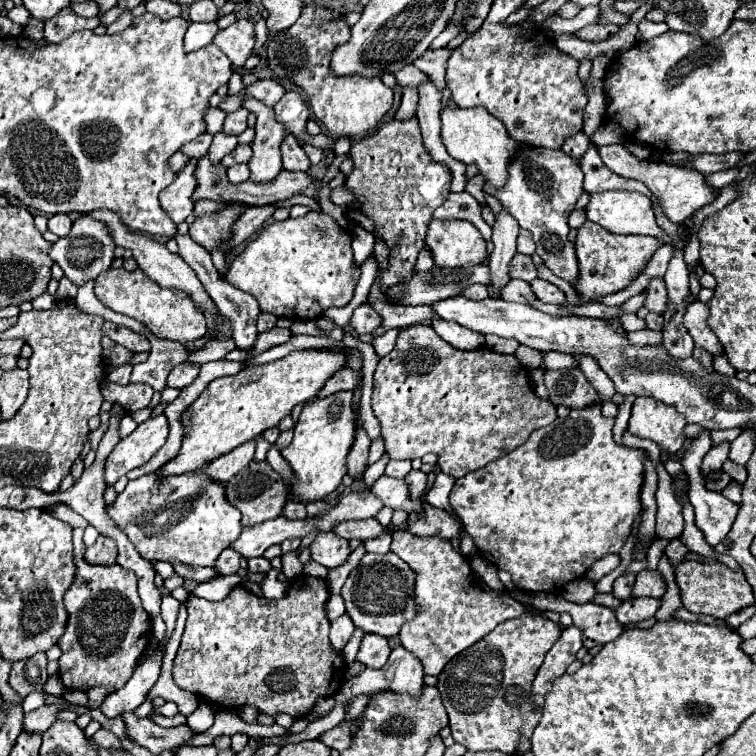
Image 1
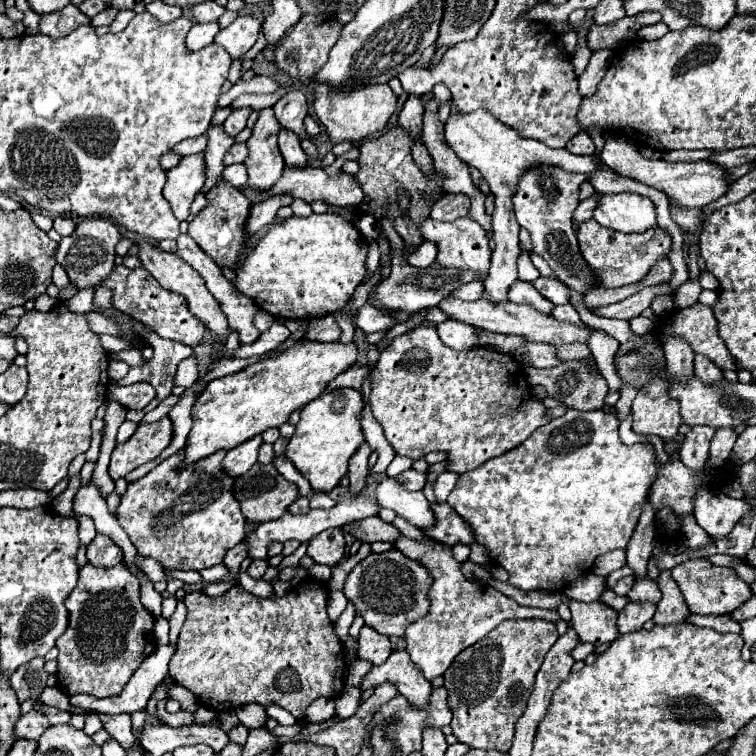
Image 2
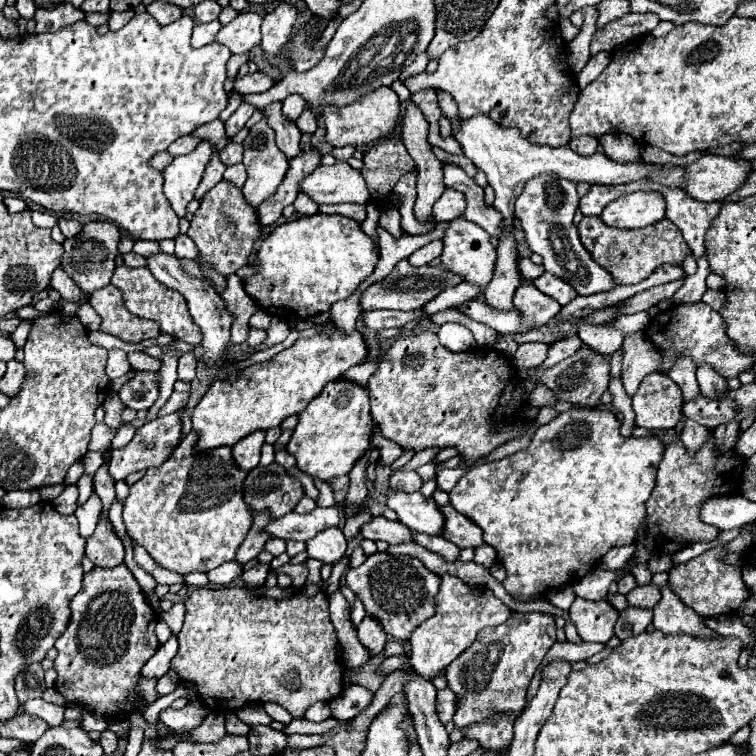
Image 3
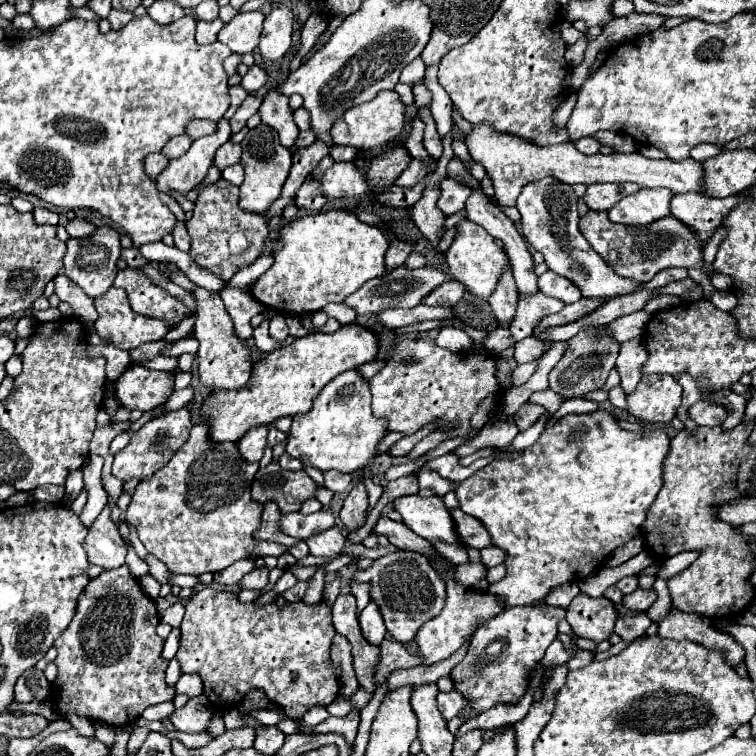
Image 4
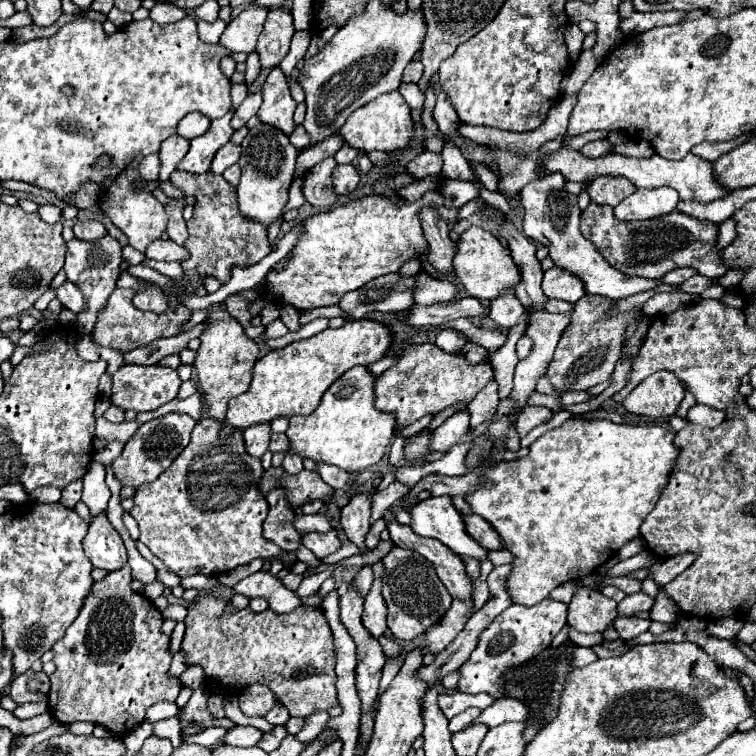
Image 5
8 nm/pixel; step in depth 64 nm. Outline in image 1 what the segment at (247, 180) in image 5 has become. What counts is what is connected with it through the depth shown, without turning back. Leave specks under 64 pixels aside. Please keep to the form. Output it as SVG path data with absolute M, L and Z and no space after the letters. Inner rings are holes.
M232 74L228 82L228 94L240 96L242 98L242 108L252 110L258 120L256 120L256 140L252 144L252 160L248 162L250 166L250 180L252 182L268 182L278 176L282 170L282 160L280 160L280 144L284 138L290 134L284 124L280 124L274 116L274 110L266 108L262 102L256 98L250 98L246 92L246 86L242 82L240 74Z

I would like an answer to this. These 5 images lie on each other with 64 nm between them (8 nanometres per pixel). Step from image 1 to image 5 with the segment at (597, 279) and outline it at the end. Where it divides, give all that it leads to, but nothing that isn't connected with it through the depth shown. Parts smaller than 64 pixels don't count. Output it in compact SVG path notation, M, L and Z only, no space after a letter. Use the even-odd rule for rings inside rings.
M592 202L580 216L580 232L616 270L628 276L660 278L674 268L688 266L702 276L718 278L728 270L722 264L720 254L708 254L716 242L718 226L704 224L690 216L682 216L680 212L672 212L644 222L622 222L612 216L610 206L598 206Z

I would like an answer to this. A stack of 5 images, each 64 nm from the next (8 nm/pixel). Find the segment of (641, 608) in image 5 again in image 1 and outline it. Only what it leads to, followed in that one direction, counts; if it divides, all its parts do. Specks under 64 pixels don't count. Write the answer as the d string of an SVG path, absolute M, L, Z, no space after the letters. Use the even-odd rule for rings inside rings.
M642 570L636 576L632 596L652 596L652 598L664 596L664 578L660 578L660 572L658 570Z

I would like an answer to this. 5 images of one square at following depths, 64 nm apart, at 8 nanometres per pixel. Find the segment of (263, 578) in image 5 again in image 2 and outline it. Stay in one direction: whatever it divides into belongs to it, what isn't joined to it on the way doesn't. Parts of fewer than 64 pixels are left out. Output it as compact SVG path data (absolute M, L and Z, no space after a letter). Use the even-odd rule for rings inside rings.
M252 560L246 572L248 572L252 578L260 580L260 578L262 578L262 574L266 572L266 568L268 568L268 560Z

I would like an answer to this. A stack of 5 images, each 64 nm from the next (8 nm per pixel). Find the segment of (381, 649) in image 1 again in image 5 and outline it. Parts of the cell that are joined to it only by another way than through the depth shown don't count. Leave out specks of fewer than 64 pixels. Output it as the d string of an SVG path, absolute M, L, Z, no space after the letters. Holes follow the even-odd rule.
M374 562L372 570L374 573L374 584L372 584L372 590L370 590L370 594L366 596L366 602L364 602L362 624L370 632L370 636L380 638L384 634L384 630L386 630L386 604L384 604L384 598L380 594L384 573L382 562Z

